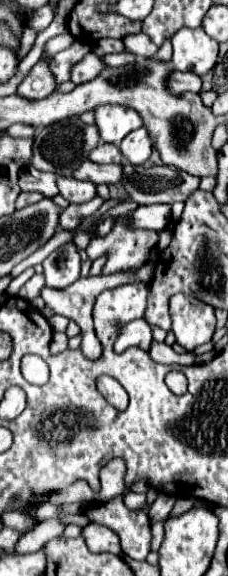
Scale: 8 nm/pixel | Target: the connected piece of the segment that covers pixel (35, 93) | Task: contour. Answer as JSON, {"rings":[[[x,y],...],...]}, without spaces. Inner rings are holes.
{"rings":[[[38,61],[32,71],[28,73],[28,77],[20,83],[18,87],[18,95],[22,99],[28,99],[28,101],[38,101],[38,99],[44,99],[48,97],[52,91],[54,91],[54,79],[52,79],[52,73],[48,69],[48,61]]]}

